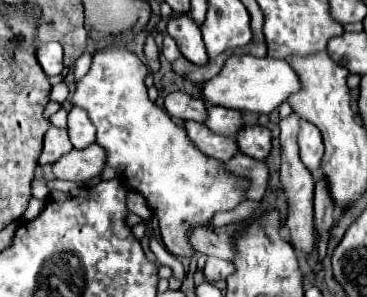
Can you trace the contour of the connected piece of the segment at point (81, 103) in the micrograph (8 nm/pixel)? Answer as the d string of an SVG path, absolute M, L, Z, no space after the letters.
M105 46L103 50L95 52L89 72L75 84L71 104L83 108L93 126L97 128L95 142L101 148L105 148L107 154L105 166L115 168L125 188L143 194L149 208L153 208L153 212L157 214L161 226L161 238L163 244L167 244L167 250L175 256L191 256L193 250L187 242L187 228L191 228L193 224L209 226L209 220L215 212L233 210L243 200L243 184L239 184L239 180L231 180L231 176L223 172L223 162L203 156L187 140L183 128L173 124L169 114L147 98L147 86L143 84L147 72L149 72L147 66L143 66L143 62L137 58L135 52L127 48Z

